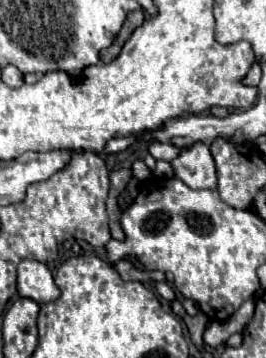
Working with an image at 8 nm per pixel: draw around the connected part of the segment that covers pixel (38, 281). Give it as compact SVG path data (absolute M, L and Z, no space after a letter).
M23 259L17 267L17 291L21 297L33 299L39 305L59 299L59 289L47 265L35 259Z

